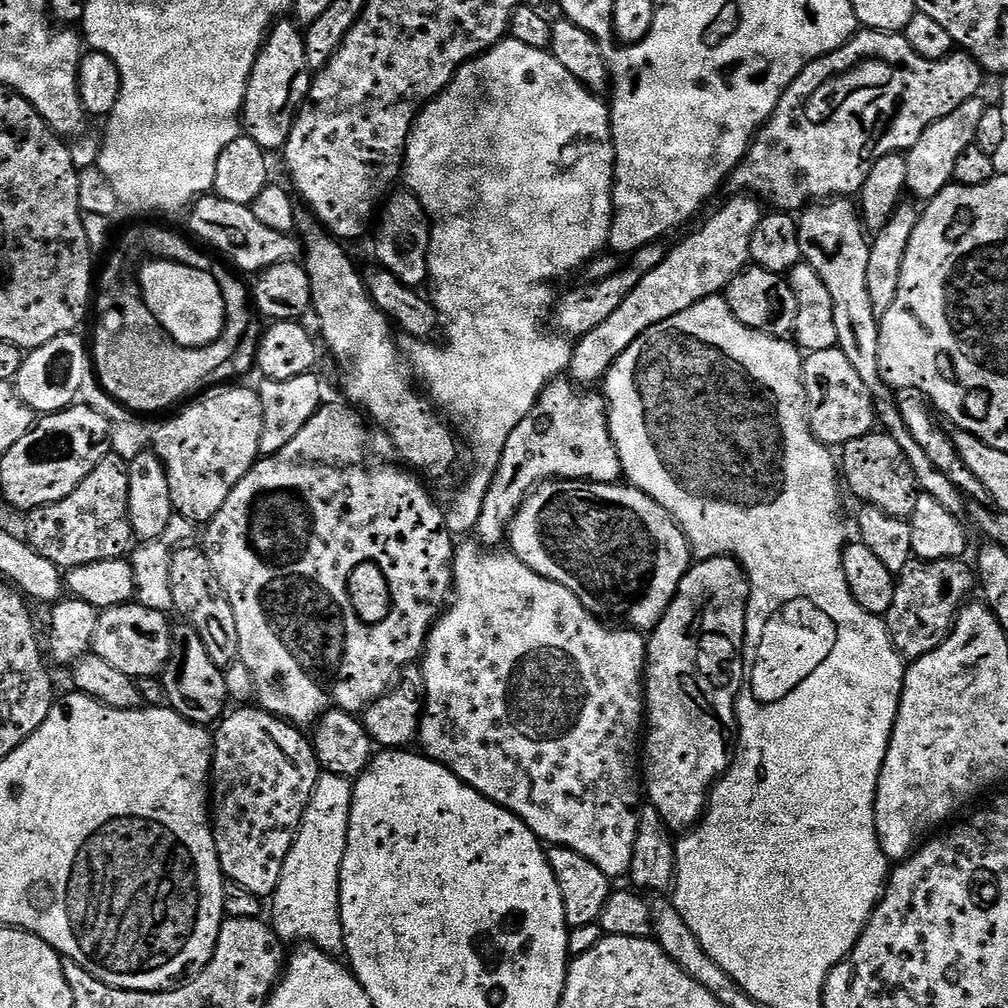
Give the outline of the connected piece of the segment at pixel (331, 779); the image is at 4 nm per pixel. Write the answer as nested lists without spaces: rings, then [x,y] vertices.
[[[321,771],[314,786],[314,794],[304,811],[298,834],[290,846],[290,854],[286,854],[286,862],[282,866],[282,878],[278,878],[276,893],[270,898],[272,904],[270,923],[281,941],[300,940],[296,942],[303,942],[305,945],[322,950],[327,956],[339,957],[344,952],[344,931],[340,917],[340,871],[350,830],[353,787],[353,781],[349,777]]]

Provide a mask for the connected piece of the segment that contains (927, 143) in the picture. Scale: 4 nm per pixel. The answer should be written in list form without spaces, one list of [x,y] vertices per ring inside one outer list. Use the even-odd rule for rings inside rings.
[[[977,98],[962,102],[958,110],[950,110],[946,118],[938,118],[938,122],[931,124],[922,134],[922,138],[918,138],[916,145],[908,149],[907,191],[911,195],[913,192],[917,196],[915,197],[917,201],[933,200],[947,184],[953,183],[954,166],[962,155],[962,150],[976,143],[978,125],[986,107],[985,101],[982,101],[983,99]]]

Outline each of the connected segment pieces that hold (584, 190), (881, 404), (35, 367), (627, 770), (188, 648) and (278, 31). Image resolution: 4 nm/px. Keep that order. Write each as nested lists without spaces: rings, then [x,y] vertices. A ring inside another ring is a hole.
[[[501,42],[485,52],[482,58],[468,61],[451,84],[435,100],[429,100],[427,105],[420,109],[418,122],[412,126],[410,146],[404,149],[402,176],[405,181],[412,180],[410,191],[420,197],[430,221],[428,275],[431,283],[436,283],[436,310],[446,321],[446,332],[448,328],[448,344],[416,342],[412,344],[413,348],[409,352],[407,349],[406,356],[410,361],[411,371],[418,377],[419,383],[420,380],[424,383],[423,391],[430,397],[431,403],[445,417],[452,416],[451,423],[457,429],[464,428],[465,434],[472,439],[473,450],[476,451],[476,472],[469,474],[468,481],[453,494],[452,501],[444,508],[444,521],[456,538],[475,533],[478,518],[482,518],[482,502],[492,484],[493,470],[500,464],[506,438],[514,434],[514,426],[518,426],[518,422],[522,422],[522,418],[532,412],[532,407],[538,402],[544,388],[553,378],[559,377],[572,360],[573,341],[554,330],[550,323],[554,316],[554,296],[552,300],[552,288],[548,283],[562,279],[567,272],[572,272],[575,268],[576,271],[583,269],[592,257],[601,255],[608,244],[608,235],[612,229],[612,186],[616,179],[616,148],[612,145],[610,108],[605,101],[603,104],[600,100],[603,99],[597,93],[582,87],[578,78],[574,78],[574,74],[570,74],[570,70],[566,70],[566,66],[562,66],[562,62],[558,62],[558,58],[554,58],[551,51],[515,42]],[[464,208],[488,208],[488,216],[464,216]]]
[[[846,198],[816,202],[801,213],[798,226],[802,258],[818,273],[826,285],[826,290],[830,291],[831,302],[834,304],[834,324],[837,327],[837,347],[846,354],[846,358],[870,390],[876,402],[879,427],[892,436],[894,442],[902,446],[902,454],[910,458],[910,466],[914,466],[920,491],[930,494],[930,498],[946,506],[950,514],[960,516],[965,511],[964,493],[954,486],[954,482],[950,482],[950,478],[946,478],[946,474],[942,474],[942,470],[938,470],[938,466],[934,466],[934,462],[930,462],[926,450],[922,450],[922,446],[914,442],[906,422],[902,422],[897,393],[881,376],[878,364],[879,319],[874,314],[874,306],[871,305],[866,277],[871,245],[857,207]]]
[[[76,334],[59,336],[46,342],[46,346],[31,349],[25,355],[22,370],[18,370],[14,381],[15,393],[36,414],[60,412],[77,403],[83,374],[90,368],[89,349],[78,337]]]
[[[472,538],[455,545],[452,554],[452,590],[450,603],[430,630],[422,653],[426,702],[420,719],[418,744],[424,747],[421,748],[423,755],[446,766],[487,800],[493,800],[515,814],[545,845],[578,850],[582,858],[590,858],[590,862],[594,862],[594,866],[601,868],[609,878],[627,877],[642,807],[642,729],[646,724],[645,637],[627,626],[621,629],[607,628],[604,625],[607,623],[588,612],[573,592],[566,590],[566,586],[550,582],[550,578],[542,578],[542,574],[530,570],[530,566],[526,566],[526,562],[519,560],[512,551],[493,550]]]
[[[181,623],[172,629],[172,653],[164,664],[162,683],[167,707],[191,724],[215,725],[229,707],[224,673],[206,654],[206,646],[191,624]]]
[[[277,19],[263,37],[260,53],[252,61],[252,73],[244,85],[244,107],[242,109],[243,135],[254,138],[265,153],[283,149],[290,138],[290,130],[296,115],[308,96],[312,85],[313,73],[306,62],[306,46],[301,25],[291,19]],[[289,20],[289,21],[288,21]]]

